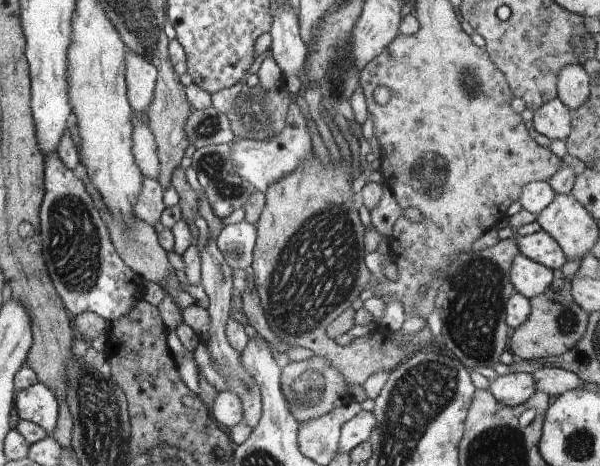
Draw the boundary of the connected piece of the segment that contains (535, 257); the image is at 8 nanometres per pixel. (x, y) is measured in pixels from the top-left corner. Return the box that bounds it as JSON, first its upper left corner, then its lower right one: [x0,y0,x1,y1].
[516,229,565,270]

